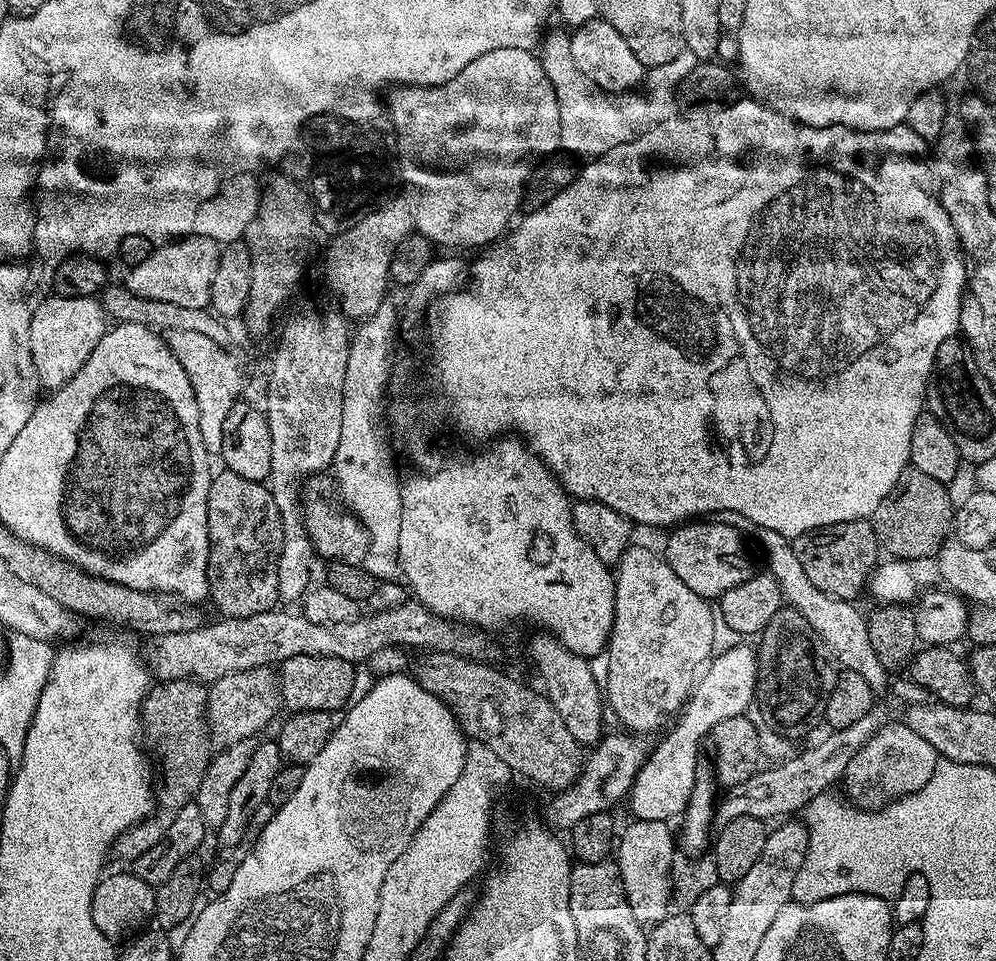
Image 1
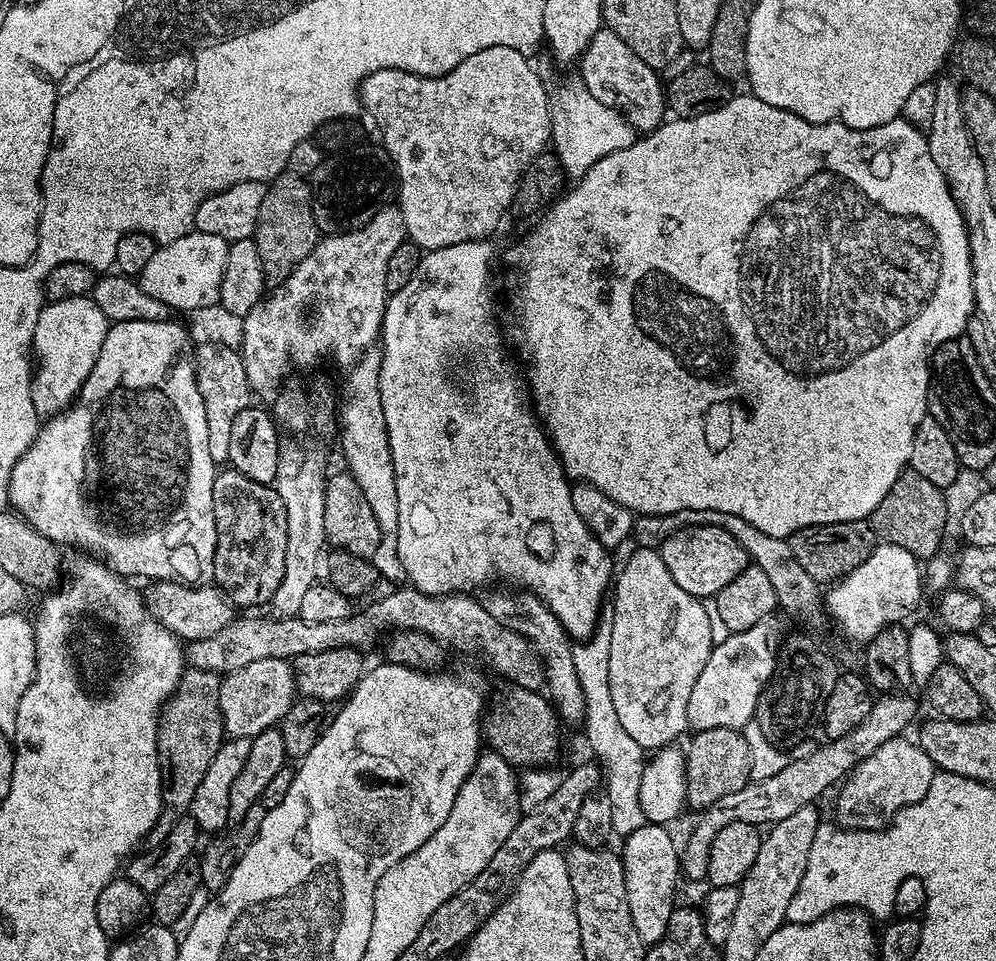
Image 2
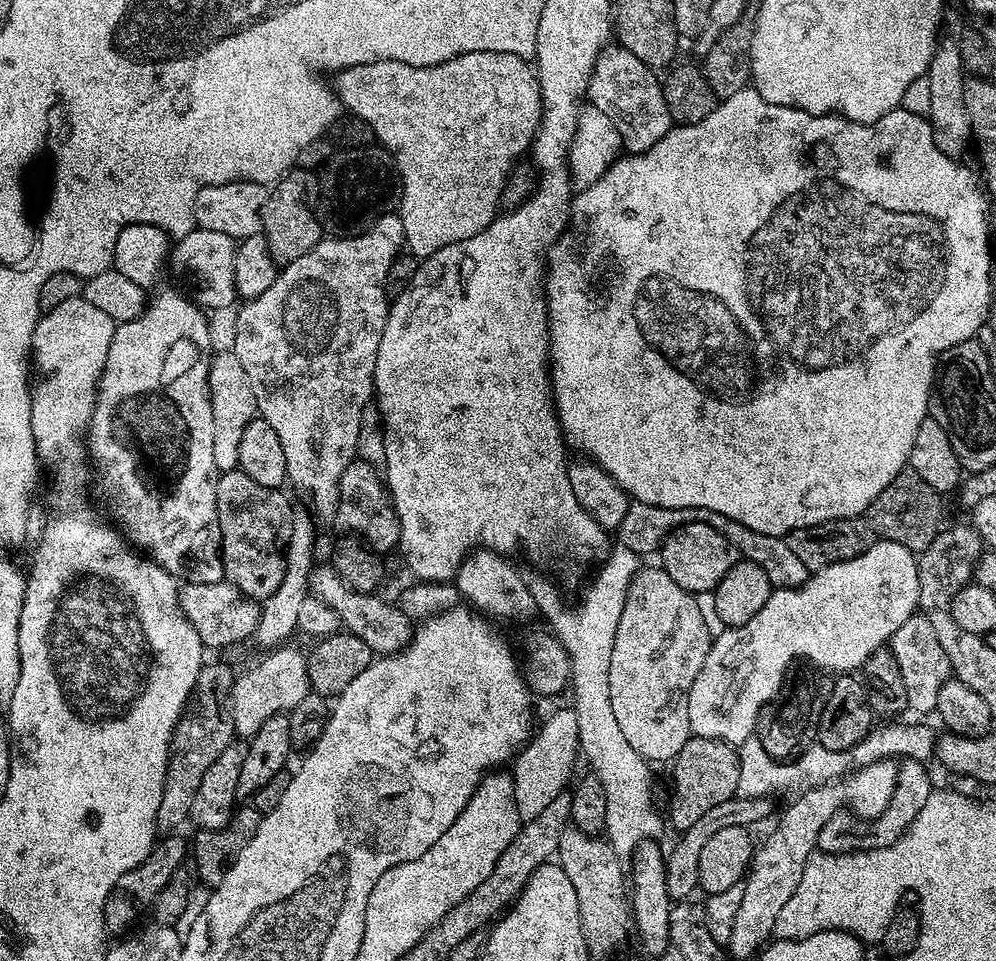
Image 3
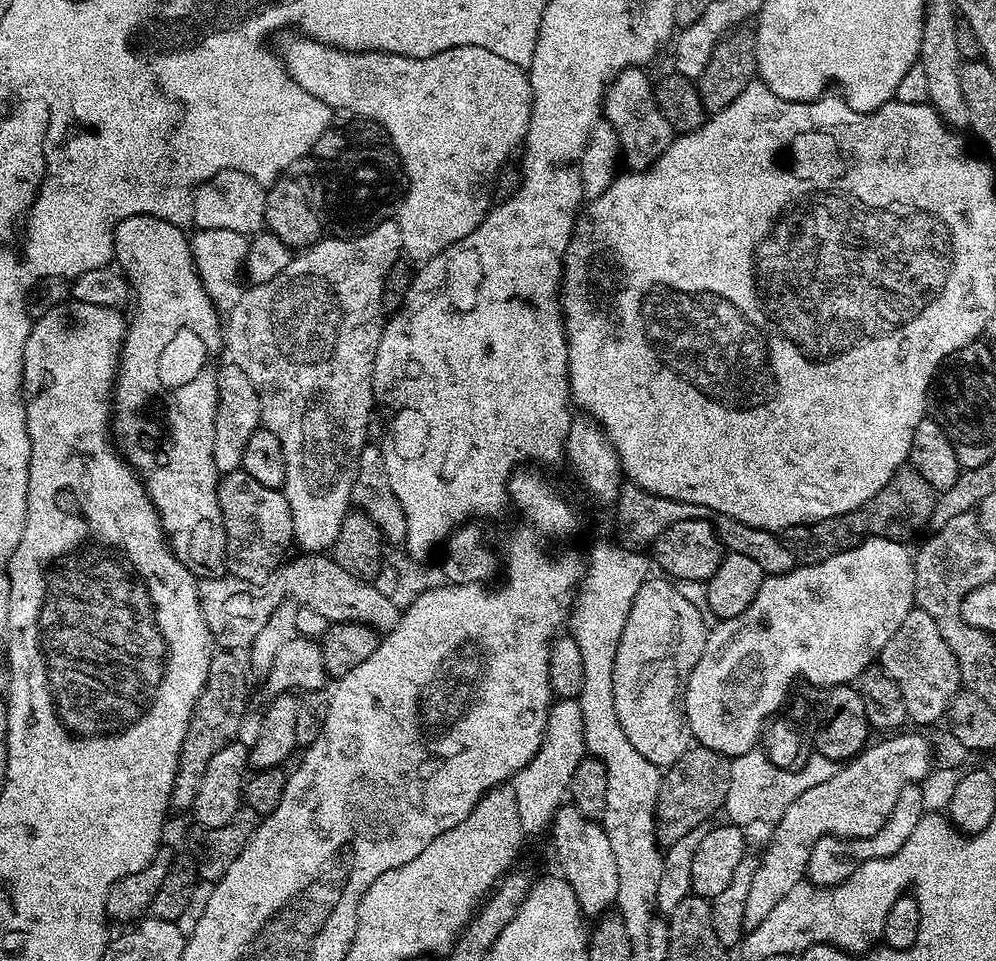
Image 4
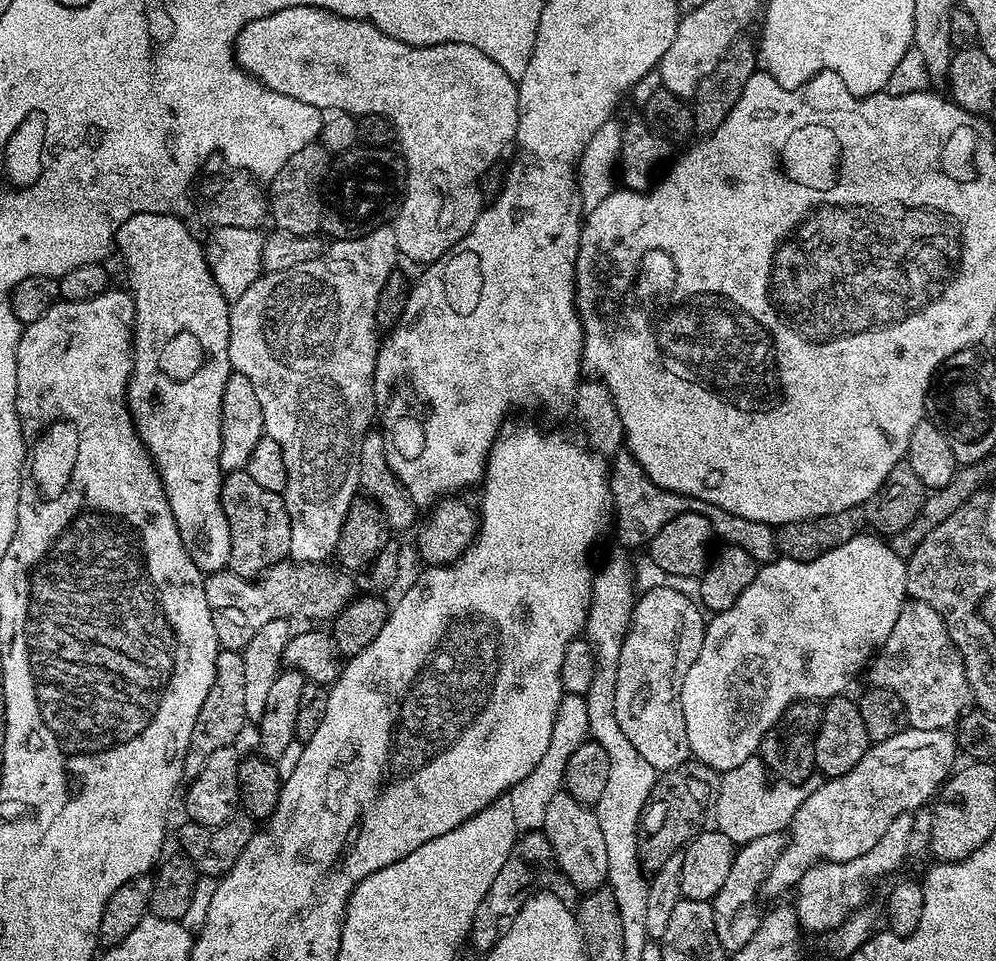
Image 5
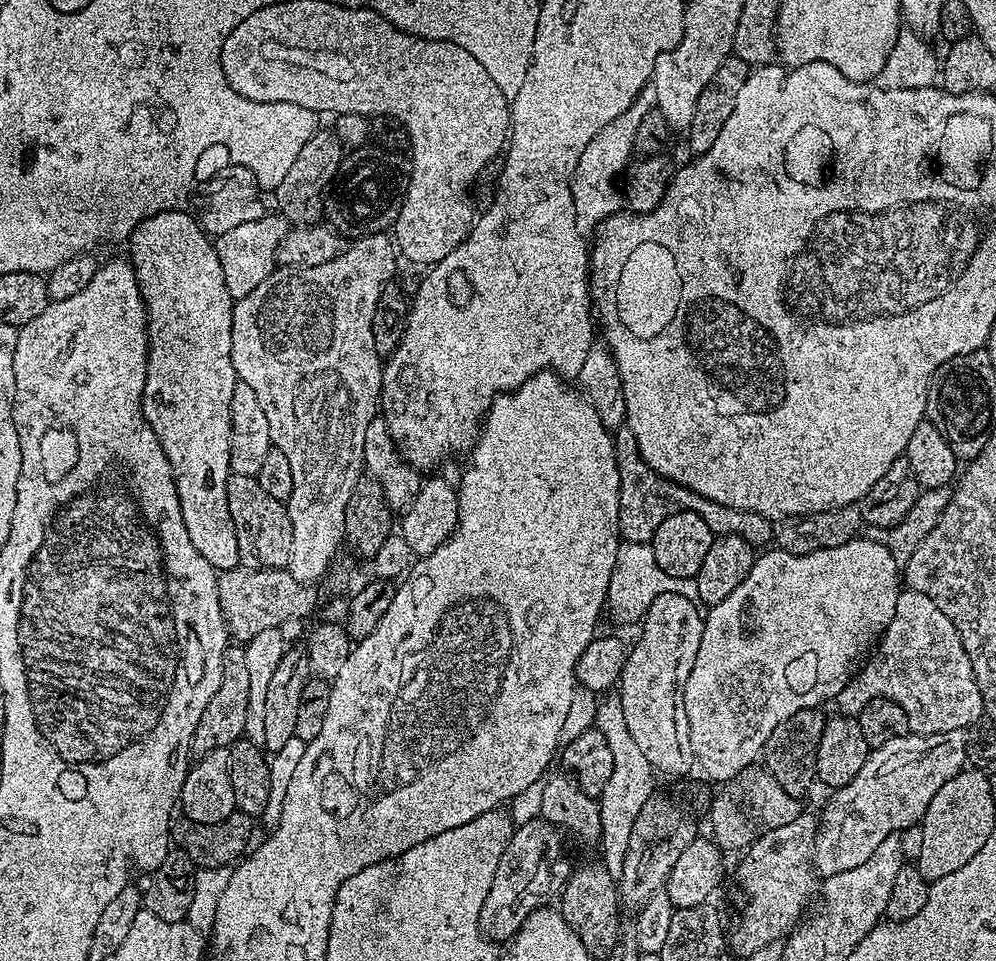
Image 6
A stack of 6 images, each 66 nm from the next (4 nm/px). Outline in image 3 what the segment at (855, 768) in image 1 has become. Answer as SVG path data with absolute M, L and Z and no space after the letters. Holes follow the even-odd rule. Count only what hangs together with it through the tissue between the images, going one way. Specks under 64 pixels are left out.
M908 758L903 763L896 769L896 785L892 800L888 804L888 810L876 820L868 823L857 818L851 811L837 810L830 818L830 822L826 822L826 826L822 826L816 839L821 853L839 854L865 848L886 847L904 835L904 831L912 825L914 818L918 818L922 806L926 806L926 802L931 798L934 785L932 785L931 778L928 777L927 770L924 769L927 767L921 761Z

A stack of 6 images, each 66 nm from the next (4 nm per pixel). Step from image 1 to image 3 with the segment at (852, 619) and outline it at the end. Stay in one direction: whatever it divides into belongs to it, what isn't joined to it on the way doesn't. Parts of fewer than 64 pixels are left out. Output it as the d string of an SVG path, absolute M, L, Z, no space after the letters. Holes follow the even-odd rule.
M632 502L629 503L622 522L615 528L614 536L620 546L632 550L638 557L644 558L647 552L655 553L675 528L681 528L683 524L693 524L694 522L714 526L714 530L718 530L724 535L743 559L762 566L762 570L766 570L766 578L770 578L773 588L799 588L810 575L806 562L802 562L802 558L798 558L798 554L794 554L794 550L790 550L785 537L758 534L758 530L750 530L750 526L742 526L742 522L734 522L730 518L726 518L726 514L714 514L714 510L663 508L662 506Z

